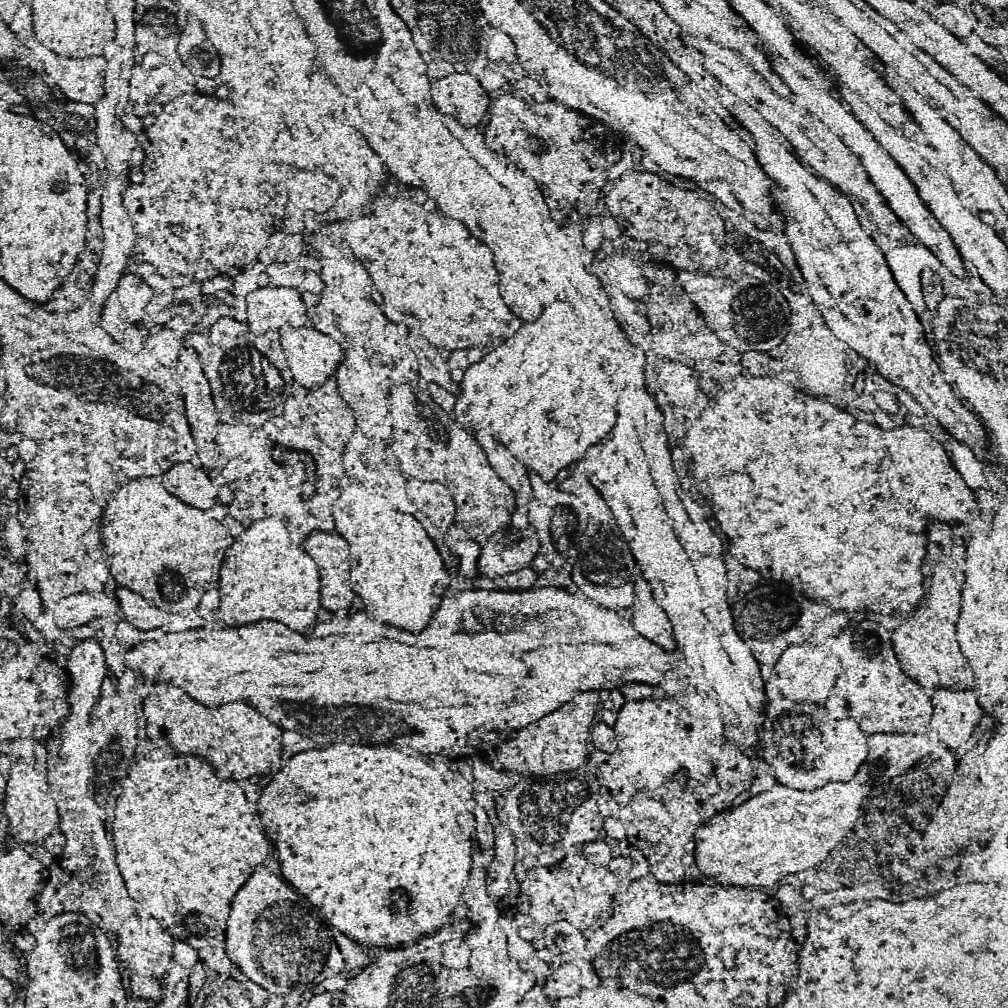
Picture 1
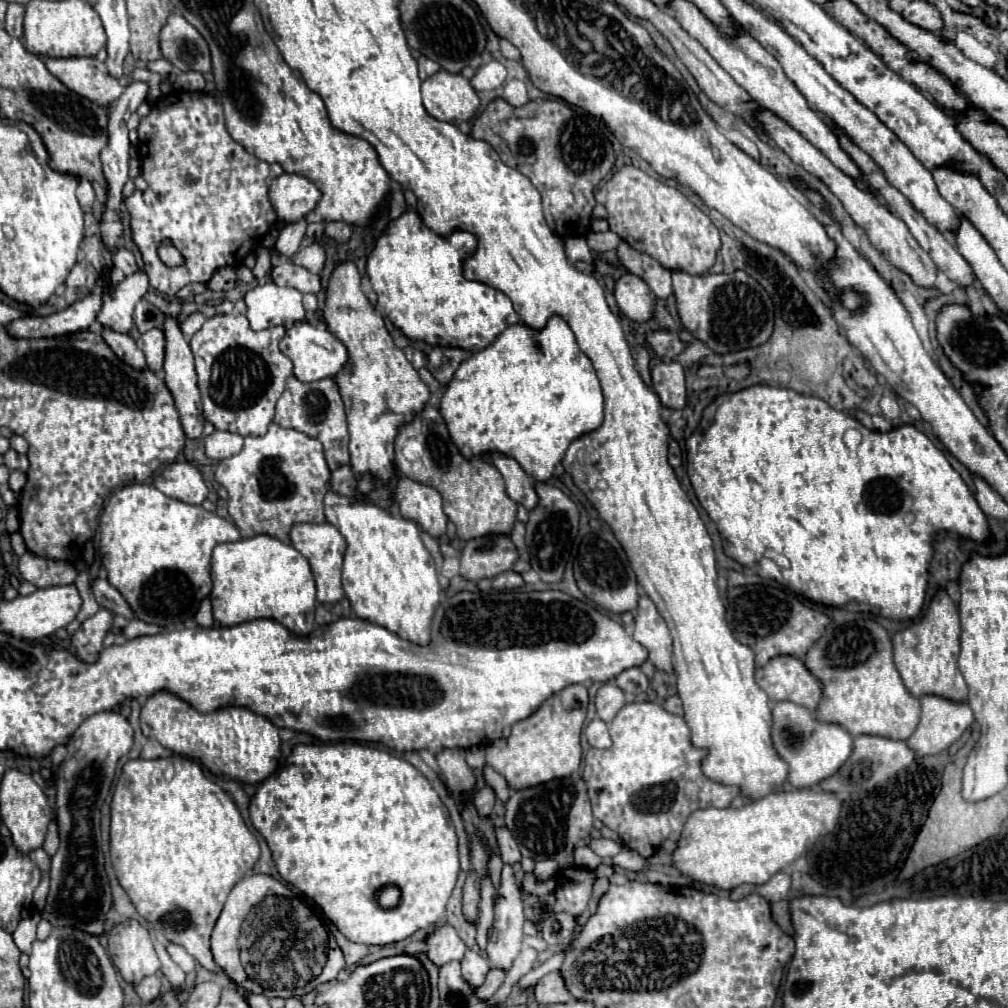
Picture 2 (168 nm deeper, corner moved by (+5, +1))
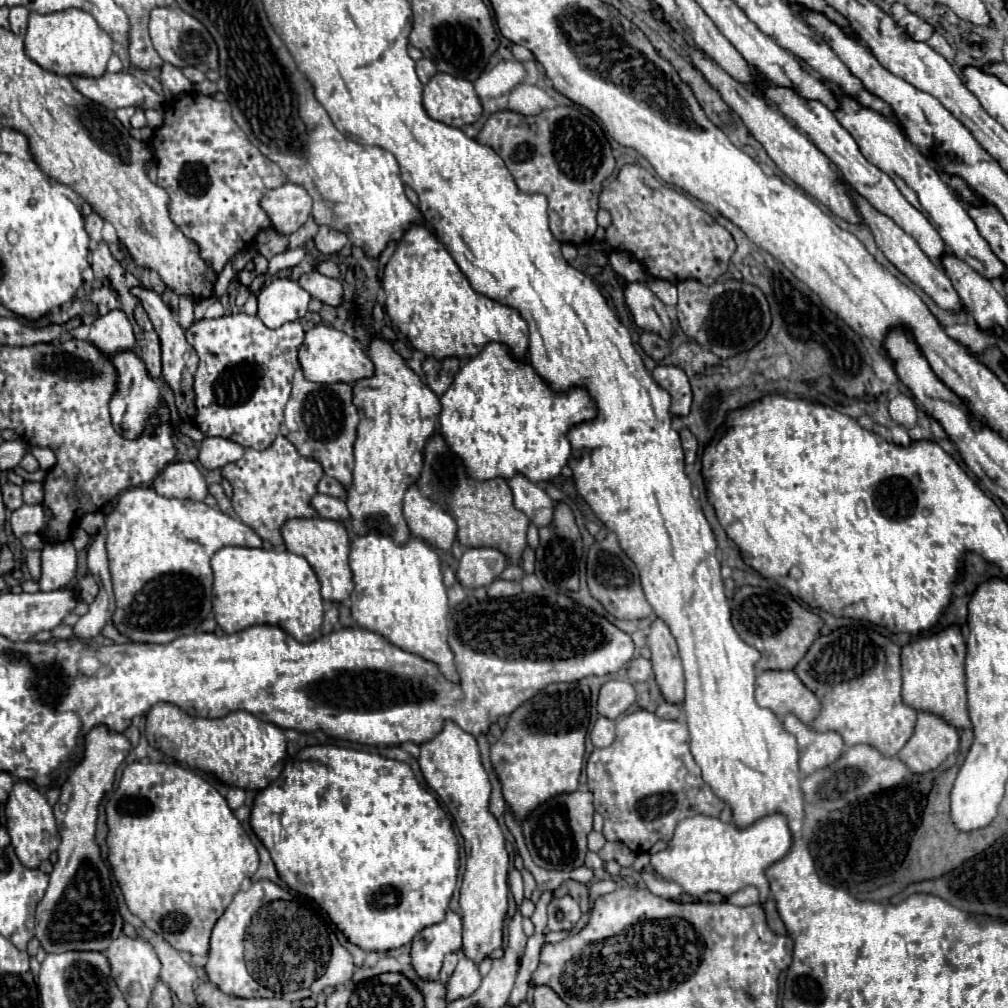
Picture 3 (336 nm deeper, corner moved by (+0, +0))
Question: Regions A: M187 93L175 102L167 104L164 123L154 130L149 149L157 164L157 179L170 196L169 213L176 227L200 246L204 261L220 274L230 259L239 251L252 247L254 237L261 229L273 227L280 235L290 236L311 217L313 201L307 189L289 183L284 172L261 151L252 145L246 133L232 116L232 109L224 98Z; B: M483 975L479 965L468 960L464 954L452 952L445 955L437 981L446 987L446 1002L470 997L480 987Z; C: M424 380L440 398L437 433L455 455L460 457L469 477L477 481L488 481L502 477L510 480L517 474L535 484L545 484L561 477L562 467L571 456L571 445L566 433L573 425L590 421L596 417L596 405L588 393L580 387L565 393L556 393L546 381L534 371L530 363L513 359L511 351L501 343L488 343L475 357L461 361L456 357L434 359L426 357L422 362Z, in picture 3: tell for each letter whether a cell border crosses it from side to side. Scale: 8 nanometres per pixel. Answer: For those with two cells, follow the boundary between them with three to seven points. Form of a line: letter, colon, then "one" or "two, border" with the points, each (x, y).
A: two, border (287, 182), (275, 188), (270, 188), (259, 201), (261, 208), (269, 218), (271, 226)
B: two, border (460, 953), (453, 970), (445, 986)
C: two, border (462, 361), (447, 389), (438, 397)

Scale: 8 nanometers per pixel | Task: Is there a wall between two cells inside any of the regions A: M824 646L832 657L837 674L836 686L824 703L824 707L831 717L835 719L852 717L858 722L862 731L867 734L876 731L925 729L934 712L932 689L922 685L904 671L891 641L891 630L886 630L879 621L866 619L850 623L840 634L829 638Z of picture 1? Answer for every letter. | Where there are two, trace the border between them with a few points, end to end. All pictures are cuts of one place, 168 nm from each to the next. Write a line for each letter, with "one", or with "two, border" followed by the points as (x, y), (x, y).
A: one

